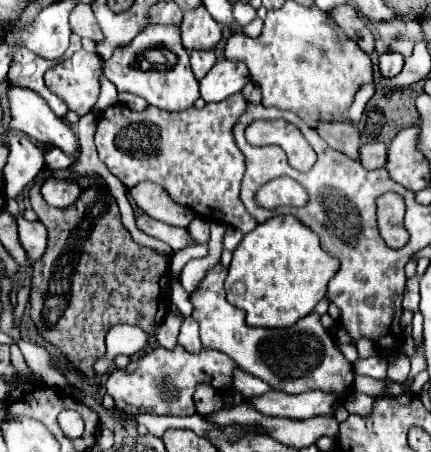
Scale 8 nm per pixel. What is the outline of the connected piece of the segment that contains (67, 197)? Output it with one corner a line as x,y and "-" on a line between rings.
45,180
41,186
43,200
57,208
65,208
73,204
79,198
79,194
81,194
79,186
69,180

